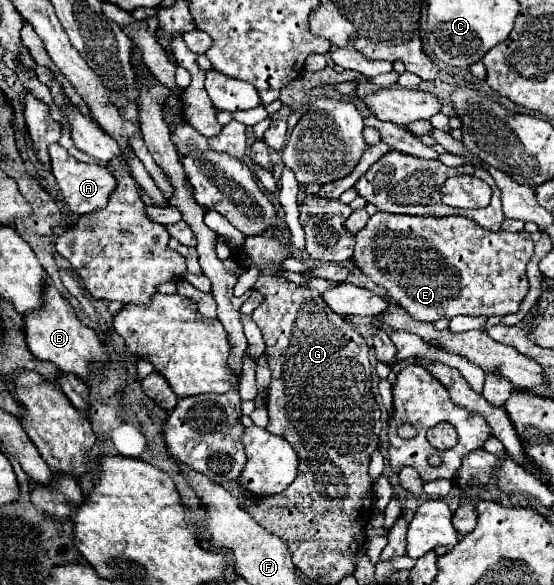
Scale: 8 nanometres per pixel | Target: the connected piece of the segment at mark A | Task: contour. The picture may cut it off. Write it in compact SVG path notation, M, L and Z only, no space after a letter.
M58 143L50 145L48 153L50 153L50 161L52 161L52 175L56 177L56 183L60 187L62 199L70 207L72 213L86 215L86 213L94 213L94 211L106 207L112 191L116 189L116 179L106 167L80 163L64 147L60 147Z

